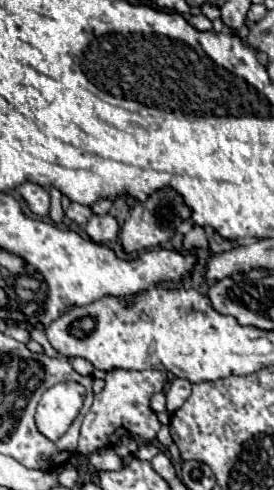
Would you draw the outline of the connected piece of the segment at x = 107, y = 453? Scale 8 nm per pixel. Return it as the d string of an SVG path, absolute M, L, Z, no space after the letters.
M103 448L97 450L89 456L85 456L97 470L121 470L123 468L123 460L121 456L113 450L113 448Z

